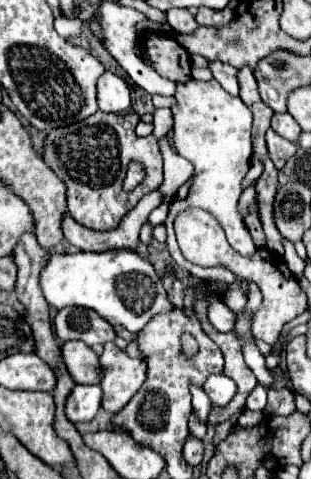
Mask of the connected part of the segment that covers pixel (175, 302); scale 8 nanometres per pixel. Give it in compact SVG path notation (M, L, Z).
M175 279L172 285L172 290L167 294L167 299L171 302L171 304L175 307L183 306L183 284L179 279Z

